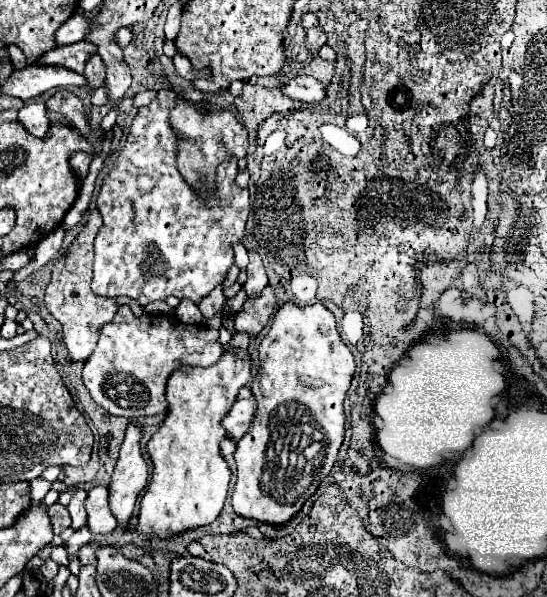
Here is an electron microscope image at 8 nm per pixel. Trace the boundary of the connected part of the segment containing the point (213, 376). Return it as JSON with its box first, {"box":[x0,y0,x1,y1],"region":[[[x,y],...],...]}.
{"box":[138,333,250,541],"region":[[[236,333],[230,351],[212,367],[178,369],[168,379],[168,415],[158,433],[148,441],[148,453],[154,463],[152,481],[142,497],[138,515],[138,533],[144,541],[158,537],[162,541],[180,533],[206,527],[220,515],[232,471],[220,455],[220,443],[226,437],[222,419],[234,405],[238,389],[250,381],[250,337]]]}

